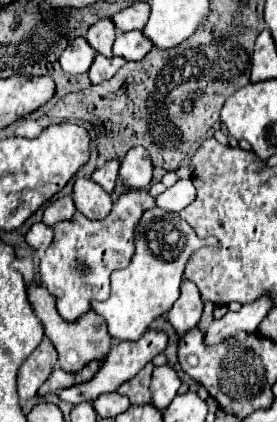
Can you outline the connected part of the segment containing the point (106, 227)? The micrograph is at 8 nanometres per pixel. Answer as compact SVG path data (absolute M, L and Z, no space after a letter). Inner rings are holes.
M147 189L145 191L127 191L127 193L123 193L115 201L113 211L103 221L89 221L89 219L85 219L85 215L81 215L77 211L77 215L73 215L73 219L65 221L65 223L59 223L57 227L53 227L55 229L55 239L49 245L49 249L45 251L45 255L41 257L39 275L41 275L43 285L55 297L57 311L61 313L61 317L65 321L73 323L81 315L89 313L93 299L107 299L109 297L109 291L111 291L111 279L109 277L111 277L111 273L115 269L129 267L129 263L133 259L133 251L135 251L135 247L133 247L133 231L135 231L135 225L141 219L143 211L151 209L153 205L155 205L155 197L149 195Z

